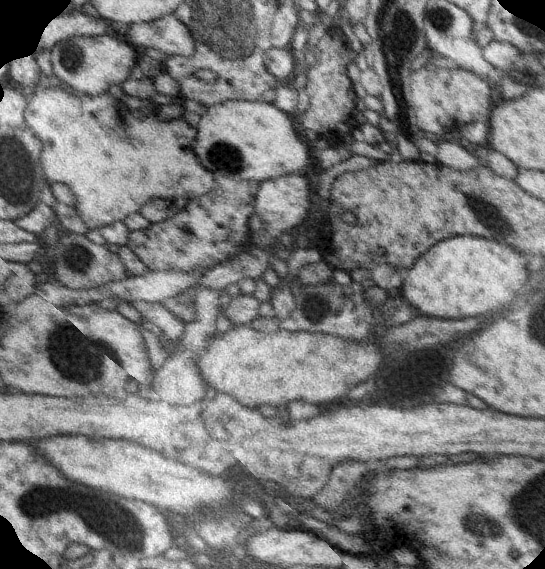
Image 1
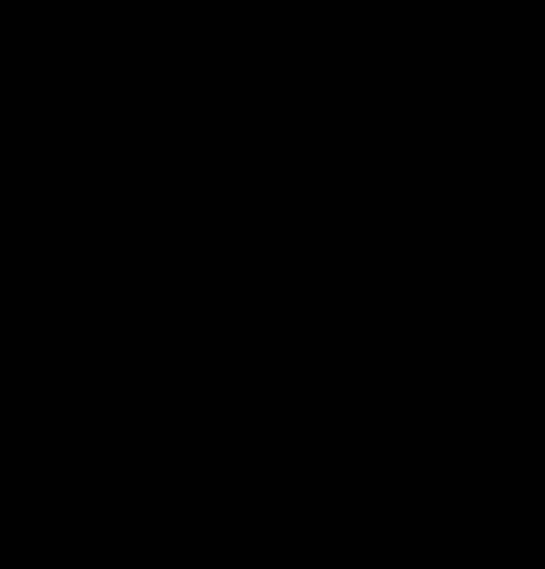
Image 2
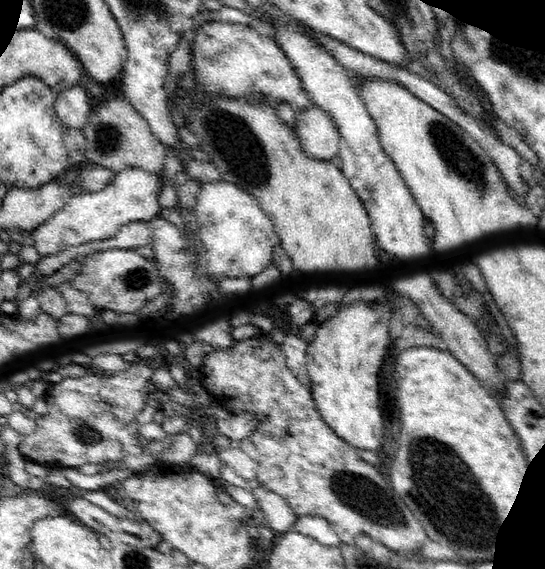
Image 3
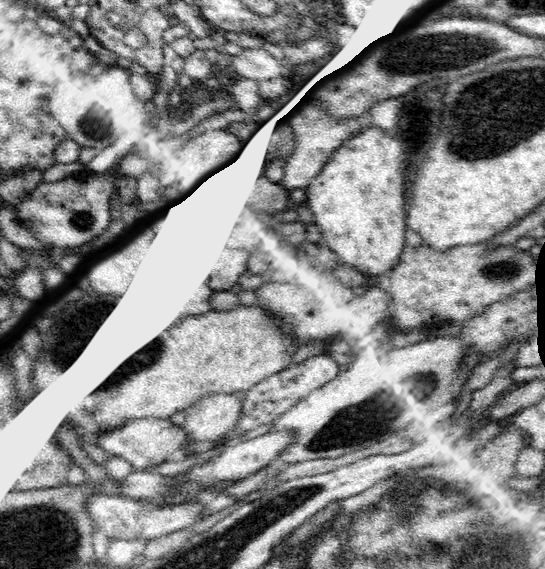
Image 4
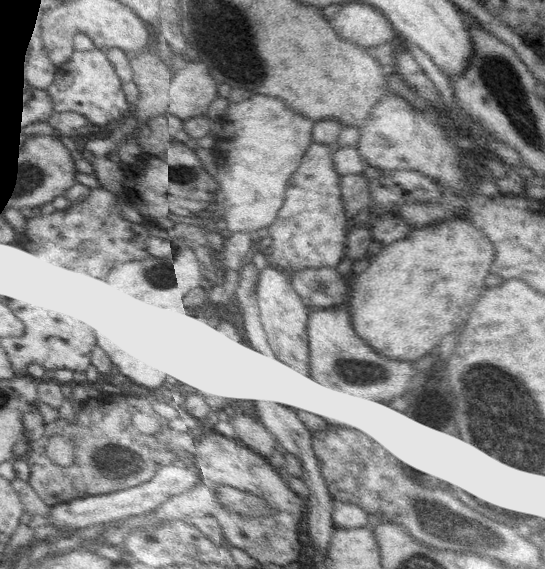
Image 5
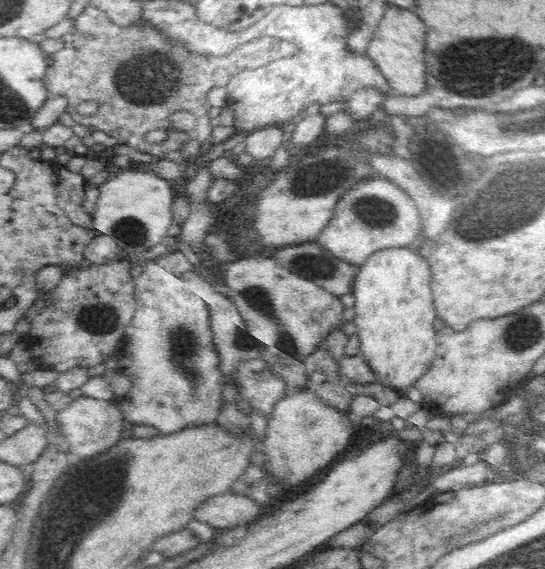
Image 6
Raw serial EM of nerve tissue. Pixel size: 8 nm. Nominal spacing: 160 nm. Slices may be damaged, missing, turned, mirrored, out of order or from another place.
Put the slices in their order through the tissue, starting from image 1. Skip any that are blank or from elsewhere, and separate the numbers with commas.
1, 3, 4, 5, 6

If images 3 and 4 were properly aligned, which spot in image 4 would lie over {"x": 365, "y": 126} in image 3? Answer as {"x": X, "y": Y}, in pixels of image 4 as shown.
{"x": 251, "y": 424}

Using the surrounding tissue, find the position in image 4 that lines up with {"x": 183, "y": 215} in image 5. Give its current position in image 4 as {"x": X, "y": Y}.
{"x": 97, "y": 176}

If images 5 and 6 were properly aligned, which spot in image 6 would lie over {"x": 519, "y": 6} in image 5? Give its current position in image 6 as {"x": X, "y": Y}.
{"x": 394, "y": 552}

